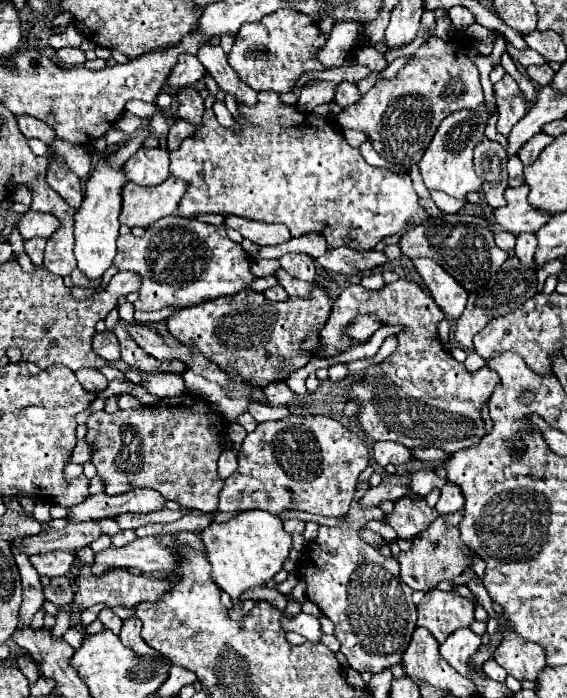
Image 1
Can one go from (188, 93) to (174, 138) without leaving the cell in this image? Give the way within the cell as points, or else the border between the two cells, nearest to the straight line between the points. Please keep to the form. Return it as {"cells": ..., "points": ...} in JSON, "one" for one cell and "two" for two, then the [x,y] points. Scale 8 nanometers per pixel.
{"cells":"two","points":[[175,118],[187,119],[187,122],[190,122],[193,126],[195,126]]}

